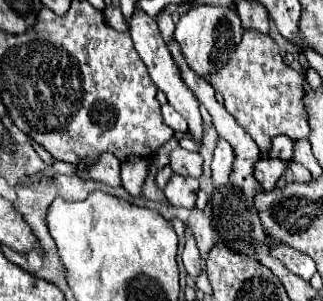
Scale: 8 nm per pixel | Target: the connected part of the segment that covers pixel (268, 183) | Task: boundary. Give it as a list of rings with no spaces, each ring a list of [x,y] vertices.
[[[260,159],[254,165],[254,177],[262,185],[264,191],[272,191],[284,169],[286,169],[286,161],[280,161],[280,159]]]

